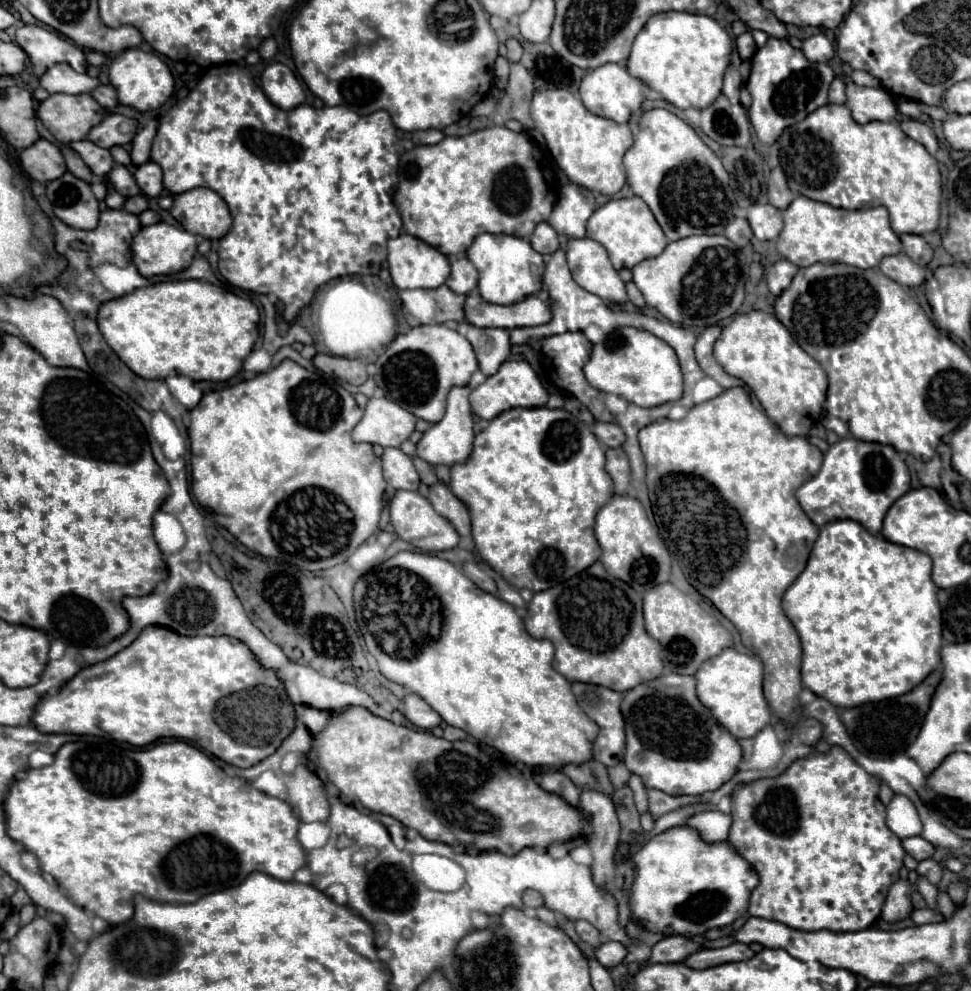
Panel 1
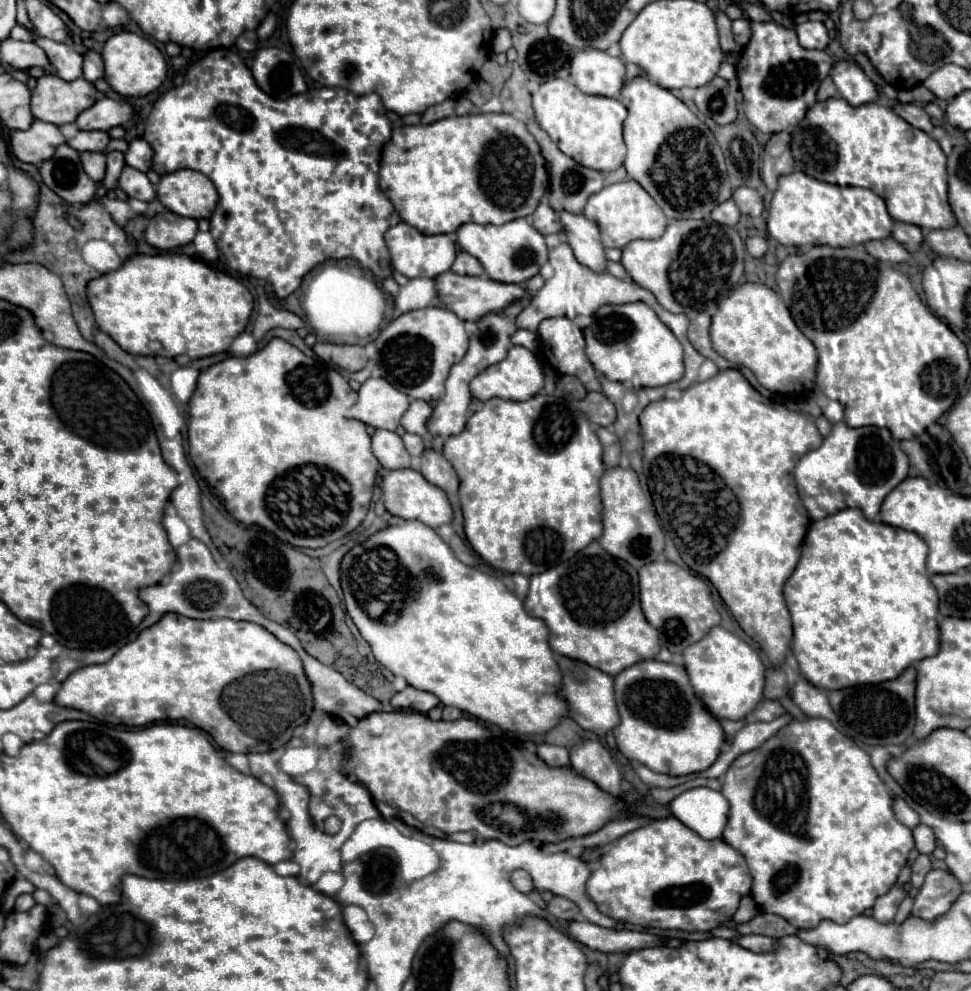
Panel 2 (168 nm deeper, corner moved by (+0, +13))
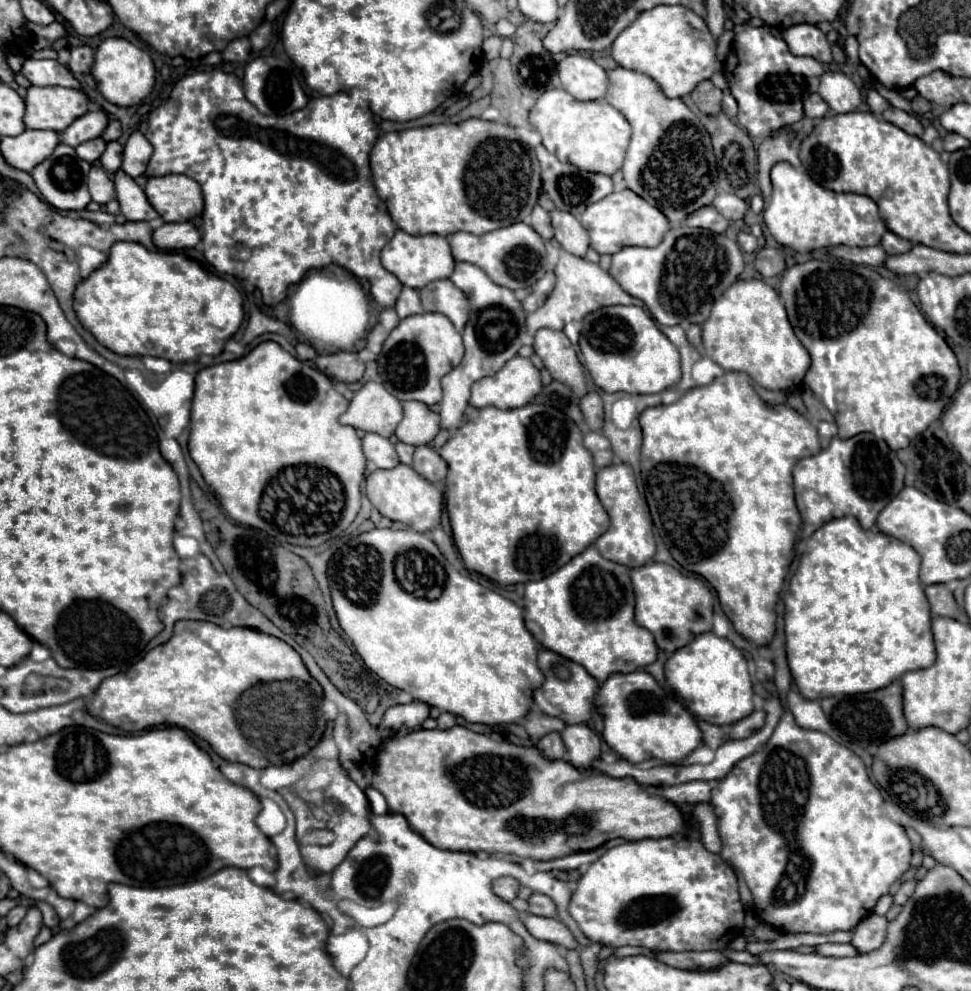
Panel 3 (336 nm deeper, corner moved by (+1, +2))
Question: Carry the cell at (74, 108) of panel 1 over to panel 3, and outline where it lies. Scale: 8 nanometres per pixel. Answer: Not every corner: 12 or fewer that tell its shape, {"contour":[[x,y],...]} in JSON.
{"contour":[[30,86],[26,128],[62,132],[88,112],[82,90]]}

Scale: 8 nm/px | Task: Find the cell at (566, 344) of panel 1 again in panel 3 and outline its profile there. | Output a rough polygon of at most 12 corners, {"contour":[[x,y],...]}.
{"contour":[[564,332],[534,336],[534,352],[554,380],[588,392],[584,368]]}

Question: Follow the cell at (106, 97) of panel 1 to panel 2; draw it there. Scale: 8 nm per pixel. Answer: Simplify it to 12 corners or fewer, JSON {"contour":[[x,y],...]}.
{"contour":[[95,51],[85,53],[83,77],[95,83],[105,75],[103,59]]}

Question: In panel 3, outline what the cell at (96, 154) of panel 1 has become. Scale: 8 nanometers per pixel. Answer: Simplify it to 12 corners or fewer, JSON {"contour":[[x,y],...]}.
{"contour":[[94,138],[76,146],[76,154],[94,162],[106,150],[102,138]]}

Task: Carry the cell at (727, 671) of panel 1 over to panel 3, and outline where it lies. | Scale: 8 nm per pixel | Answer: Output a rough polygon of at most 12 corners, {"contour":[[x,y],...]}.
{"contour":[[698,634],[666,660],[668,686],[704,722],[754,710],[746,658]]}

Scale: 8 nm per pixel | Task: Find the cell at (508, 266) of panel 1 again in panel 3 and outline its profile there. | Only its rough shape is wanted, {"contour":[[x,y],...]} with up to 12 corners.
{"contour":[[516,222],[482,236],[456,232],[454,260],[512,290],[548,270],[544,240]]}

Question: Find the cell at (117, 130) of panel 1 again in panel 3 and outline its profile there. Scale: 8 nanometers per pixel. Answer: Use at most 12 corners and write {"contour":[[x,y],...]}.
{"contour":[[92,110],[74,120],[62,142],[78,144],[98,138],[108,114]]}

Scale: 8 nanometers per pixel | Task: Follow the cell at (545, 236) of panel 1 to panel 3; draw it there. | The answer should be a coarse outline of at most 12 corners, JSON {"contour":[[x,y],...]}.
{"contour":[[534,206],[530,224],[544,240],[554,236],[550,214]]}

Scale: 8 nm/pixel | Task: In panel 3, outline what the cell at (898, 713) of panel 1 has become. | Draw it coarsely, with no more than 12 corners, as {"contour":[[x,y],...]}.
{"contour":[[898,680],[824,698],[844,742],[878,746],[908,728]]}

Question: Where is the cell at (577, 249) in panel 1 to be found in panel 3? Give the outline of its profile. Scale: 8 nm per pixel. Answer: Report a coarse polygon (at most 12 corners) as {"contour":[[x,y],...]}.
{"contour":[[550,212],[554,238],[574,256],[590,246],[586,228],[570,212]]}

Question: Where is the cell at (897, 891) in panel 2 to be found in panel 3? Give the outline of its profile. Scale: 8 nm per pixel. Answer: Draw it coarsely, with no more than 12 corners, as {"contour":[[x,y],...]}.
{"contour":[[868,914],[854,930],[850,944],[872,952],[886,938],[888,920]]}

